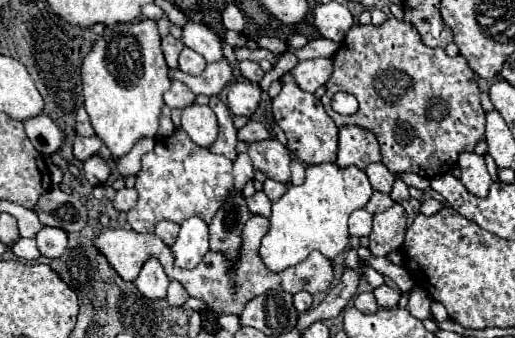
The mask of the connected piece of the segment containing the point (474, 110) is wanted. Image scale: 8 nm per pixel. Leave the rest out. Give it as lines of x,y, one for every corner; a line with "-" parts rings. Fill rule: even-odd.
389,18
389,20
385,20
381,26
373,26
373,24
361,26
361,24
355,24
355,26
347,32
345,40
341,42
339,50
337,50
335,56
333,56
333,74
331,74
331,78
327,80
325,88
327,88
327,90
325,90
325,94
321,96
321,102
323,102
325,112
333,118
333,122
335,122
339,128
341,128
341,126
361,126
361,128
373,132
375,138
377,138
377,142
379,142
379,148
381,148
381,162
383,162
383,164
387,166
387,170
393,172
393,174
415,172
415,174
419,174
419,176
423,176
423,178
427,178
427,180
431,180
431,178
435,178
435,176
441,176
441,174
447,174
447,172
451,172
451,170
455,168
457,158
459,158
461,152
473,152
475,144
485,138
485,112
483,112
483,108
481,108
479,86
477,86
477,82
475,82
475,74
471,72
467,60
463,60
463,56
451,58
451,56
445,54
443,48
427,48
427,46
419,40
419,32
415,32
415,28
411,28
411,24
407,24
407,22
403,22
403,20
397,20
397,18
-
335,92
349,92
349,94
353,94
353,96
357,98
357,102
359,102
359,110
357,110
353,116
341,116
341,114
337,114
337,112
331,108
331,96
333,96

